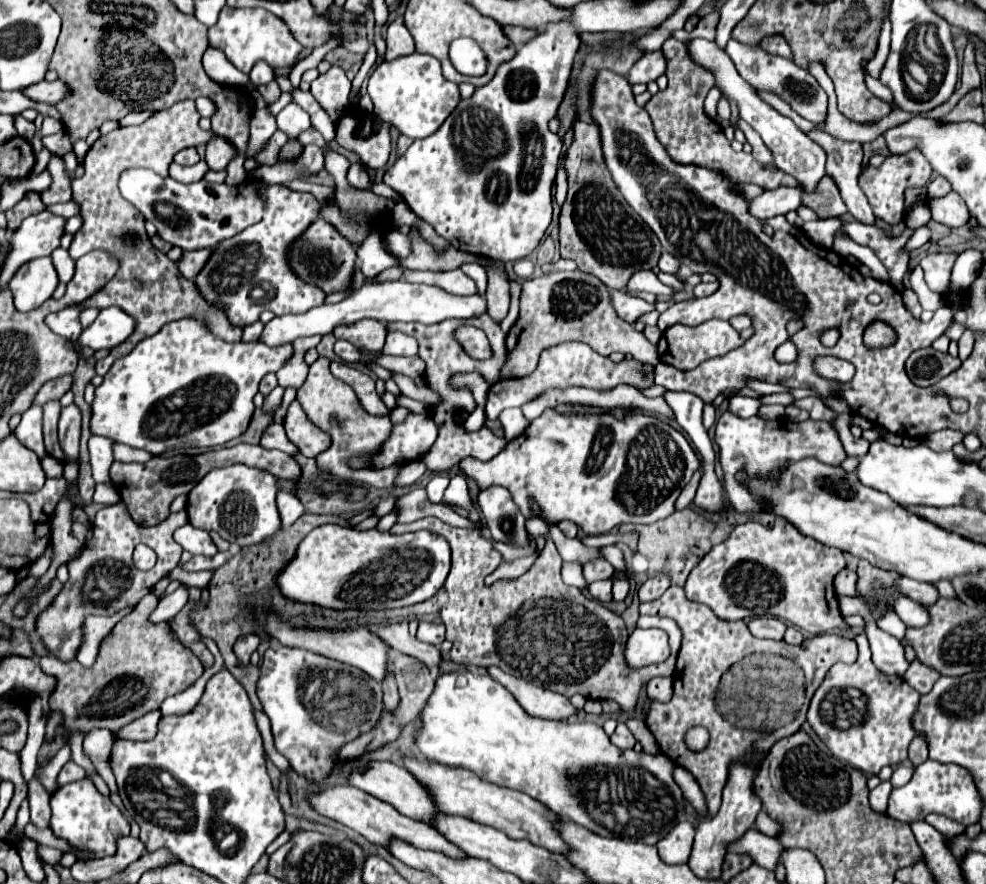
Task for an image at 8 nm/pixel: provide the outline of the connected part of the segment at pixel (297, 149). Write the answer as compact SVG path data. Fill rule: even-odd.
M288 140L288 142L280 148L278 158L280 158L280 160L292 160L292 158L298 158L298 156L302 154L302 150L304 150L304 146L300 144L300 140Z

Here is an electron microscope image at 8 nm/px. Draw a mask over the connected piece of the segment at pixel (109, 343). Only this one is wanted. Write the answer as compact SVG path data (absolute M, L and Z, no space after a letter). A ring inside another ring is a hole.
M104 308L98 318L82 330L78 342L92 350L114 348L124 342L134 330L134 320L120 308Z

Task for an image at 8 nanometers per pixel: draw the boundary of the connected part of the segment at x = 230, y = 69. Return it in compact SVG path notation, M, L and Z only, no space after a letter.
M208 48L204 52L204 70L212 80L216 80L220 84L244 86L248 82L248 74L244 74L236 66L232 66L226 60L226 56L216 48Z

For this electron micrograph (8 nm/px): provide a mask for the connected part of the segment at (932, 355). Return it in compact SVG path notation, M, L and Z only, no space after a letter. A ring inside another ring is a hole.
M924 348L910 354L910 358L906 360L906 372L916 386L926 388L958 370L960 364L960 358L952 358L950 354L942 354L934 348Z

